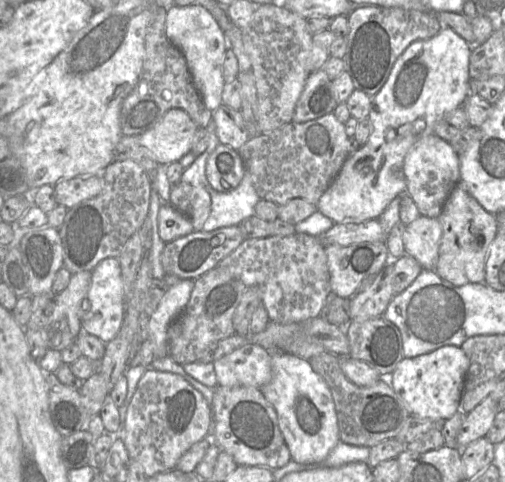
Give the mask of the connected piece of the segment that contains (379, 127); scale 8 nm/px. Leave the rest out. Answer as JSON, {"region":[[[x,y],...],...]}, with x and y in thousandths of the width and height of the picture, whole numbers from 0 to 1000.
{"region":[[[877,54],[877,58],[861,75],[840,83],[826,83],[814,89],[802,102],[802,106],[780,131],[764,172],[737,203],[737,222],[729,243],[737,255],[737,274],[733,278],[731,290],[705,317],[691,322],[665,369],[634,409],[628,421],[630,438],[634,438],[646,450],[653,452],[661,463],[747,454],[780,411],[804,400],[804,371],[798,357],[798,342],[800,328],[808,311],[836,282],[859,278],[857,266],[863,253],[867,253],[879,239],[895,232],[907,222],[913,222],[919,207],[929,197],[929,168],[933,166],[929,158],[929,120],[933,112],[933,102],[935,95],[927,87],[923,87],[913,75],[909,75],[897,60],[885,54]]]}

